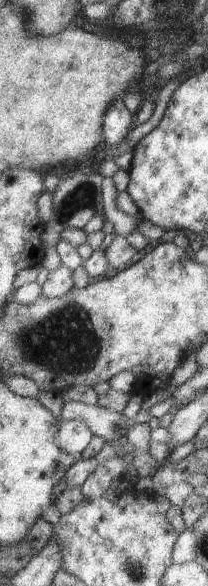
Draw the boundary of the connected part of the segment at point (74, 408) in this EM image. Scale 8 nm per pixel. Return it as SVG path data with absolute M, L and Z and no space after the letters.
M64 402L61 411L62 422L83 421L94 436L101 437L107 444L116 444L118 439L128 435L133 420L122 412L111 411L107 407L85 404L83 402Z

